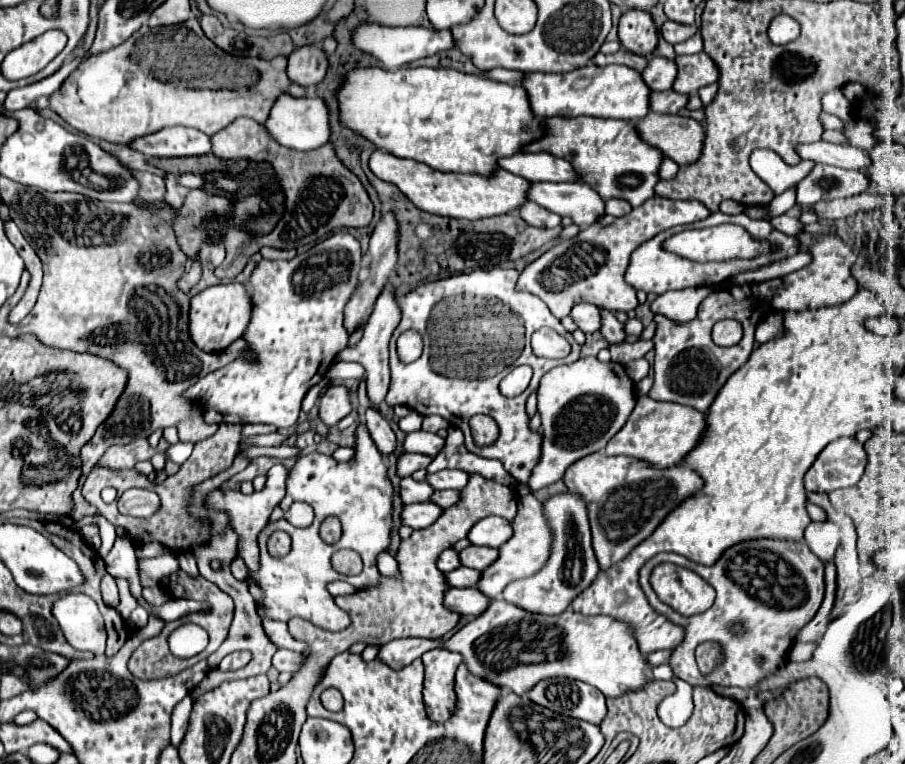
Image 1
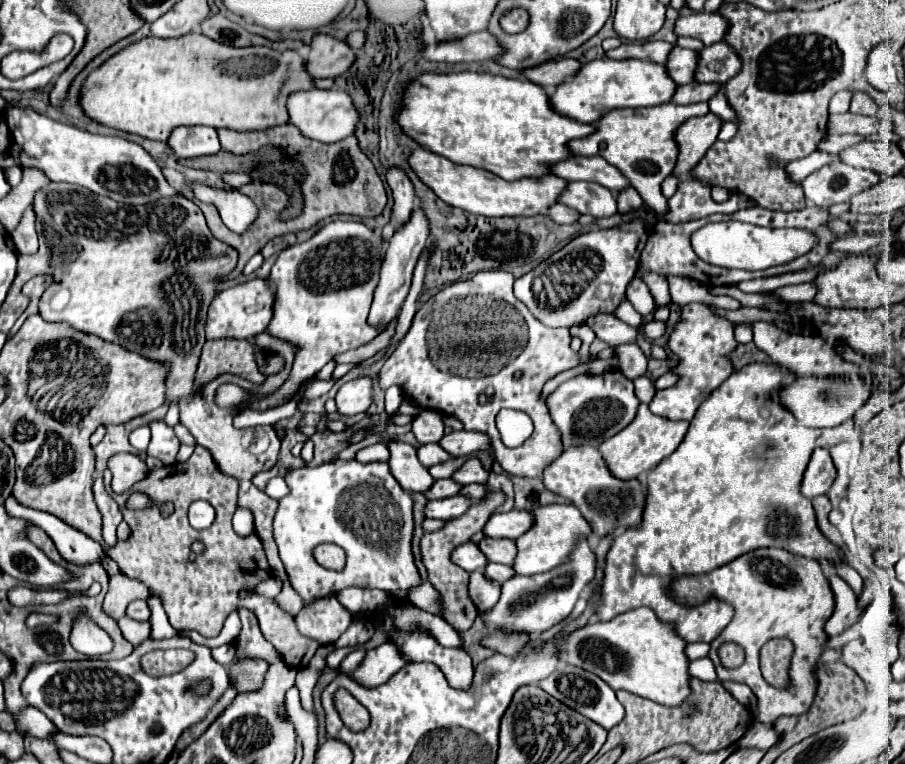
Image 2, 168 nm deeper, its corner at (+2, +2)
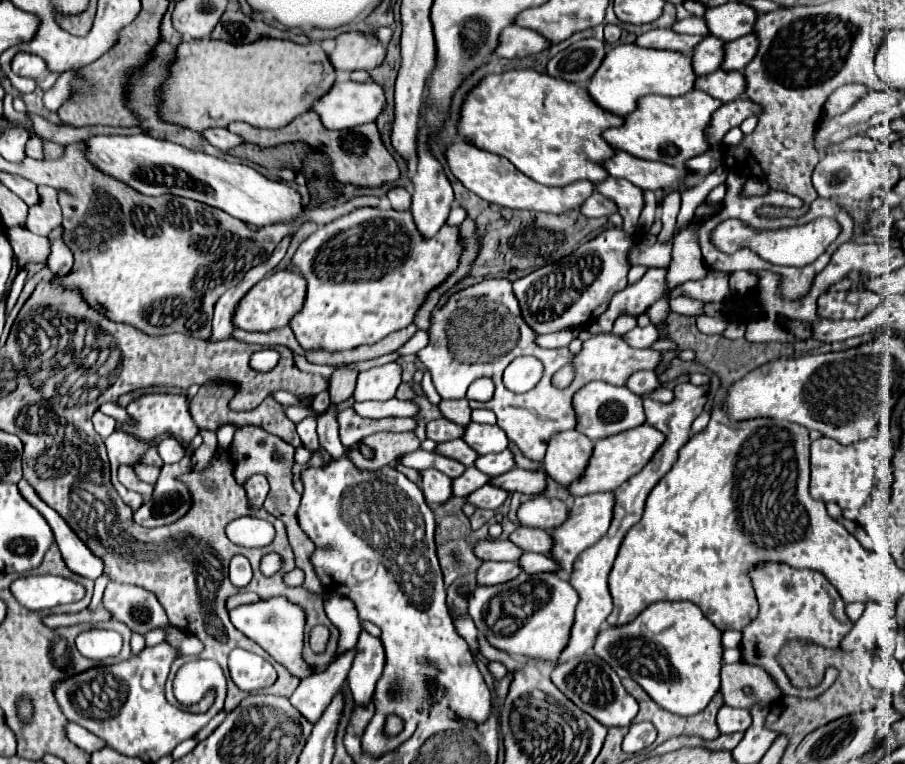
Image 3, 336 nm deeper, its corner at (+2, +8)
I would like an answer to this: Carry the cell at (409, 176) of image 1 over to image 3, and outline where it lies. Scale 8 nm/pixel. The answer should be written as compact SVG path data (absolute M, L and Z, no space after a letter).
M456 142L450 144L444 150L446 164L450 172L462 182L462 186L476 196L480 196L486 202L512 208L512 210L532 210L532 212L550 212L550 214L562 214L572 208L578 208L590 194L592 194L592 182L578 180L574 184L566 184L562 188L548 188L532 182L528 176L520 174L506 158L500 158L496 154L488 154L482 150L476 150L476 146L468 142Z

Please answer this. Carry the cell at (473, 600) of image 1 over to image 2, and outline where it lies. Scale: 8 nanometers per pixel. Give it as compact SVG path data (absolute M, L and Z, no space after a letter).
M484 572L470 574L470 598L478 610L490 610L500 598L500 584L488 580Z

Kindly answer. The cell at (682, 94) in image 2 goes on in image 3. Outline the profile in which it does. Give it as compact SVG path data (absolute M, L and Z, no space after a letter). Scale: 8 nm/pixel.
M716 70L712 74L700 76L696 80L694 88L710 94L712 98L716 98L720 102L732 102L744 92L744 76L742 76L742 72Z

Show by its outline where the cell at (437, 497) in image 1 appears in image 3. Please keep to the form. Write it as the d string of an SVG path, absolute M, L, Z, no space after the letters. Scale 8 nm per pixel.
M514 468L510 470L508 474L500 474L500 476L494 476L490 478L492 486L498 486L506 492L526 492L526 494L534 494L534 492L540 492L544 490L546 486L546 474L540 472L540 470L520 470L520 468Z

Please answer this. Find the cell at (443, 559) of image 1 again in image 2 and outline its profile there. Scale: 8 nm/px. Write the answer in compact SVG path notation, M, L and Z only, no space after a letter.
M466 542L452 552L452 562L462 566L466 572L474 572L474 570L484 570L488 558L484 556L484 552L480 552L476 542Z

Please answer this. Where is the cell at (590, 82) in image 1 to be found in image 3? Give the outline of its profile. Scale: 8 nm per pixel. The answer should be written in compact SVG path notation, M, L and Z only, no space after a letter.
M618 44L604 56L604 62L590 78L586 90L588 96L606 112L626 116L636 108L636 100L646 94L660 96L684 96L694 88L696 74L690 58L680 52L640 48L636 44Z

